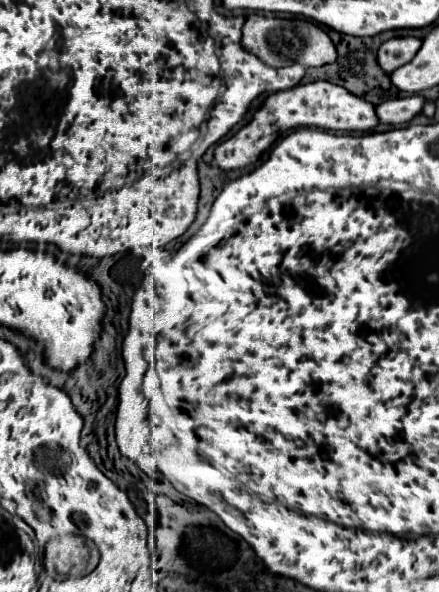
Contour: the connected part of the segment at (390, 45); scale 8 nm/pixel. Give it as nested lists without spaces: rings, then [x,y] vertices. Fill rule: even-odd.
[[[394,37],[394,39],[388,39],[378,49],[378,65],[386,73],[392,73],[398,67],[406,65],[416,55],[420,45],[422,45],[422,41],[416,39],[416,37]]]

